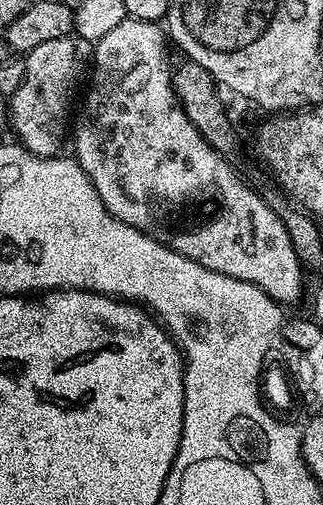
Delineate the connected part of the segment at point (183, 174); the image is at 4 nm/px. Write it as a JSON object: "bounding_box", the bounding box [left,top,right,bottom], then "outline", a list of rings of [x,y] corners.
{"bounding_box":[72,16,304,307],"outline":[[[127,16],[121,21],[104,39],[93,42],[92,64],[88,69],[88,79],[90,77],[90,90],[86,93],[86,102],[82,105],[82,110],[78,113],[78,118],[72,121],[72,139],[74,135],[74,150],[72,156],[77,161],[78,166],[85,171],[88,179],[92,179],[92,187],[96,187],[96,195],[104,203],[104,207],[116,219],[136,227],[141,233],[146,233],[149,237],[154,237],[160,243],[164,243],[170,249],[174,249],[180,255],[192,259],[196,265],[203,265],[212,271],[220,271],[220,275],[228,275],[232,279],[240,279],[244,283],[258,285],[260,291],[264,291],[270,298],[283,307],[289,307],[293,301],[298,301],[302,297],[302,273],[304,266],[298,260],[297,253],[293,249],[288,231],[285,230],[284,223],[274,214],[264,199],[253,189],[250,190],[240,178],[237,177],[235,166],[230,165],[200,135],[200,131],[188,119],[188,115],[182,110],[182,103],[174,94],[174,83],[172,80],[172,61],[169,61],[170,53],[166,50],[168,37],[161,24],[153,21],[141,21],[135,17]]]}

